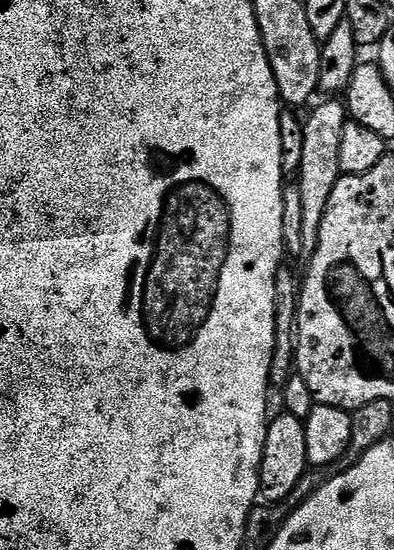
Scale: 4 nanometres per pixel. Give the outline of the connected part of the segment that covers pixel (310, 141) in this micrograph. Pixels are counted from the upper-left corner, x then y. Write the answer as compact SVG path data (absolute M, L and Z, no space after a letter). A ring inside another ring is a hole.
M324 102L321 106L311 107L312 115L303 119L304 135L302 136L302 164L298 175L298 185L302 192L302 212L304 213L302 238L305 251L312 252L320 240L320 225L334 184L342 177L338 160L342 153L342 134L350 121L347 105L340 102Z

